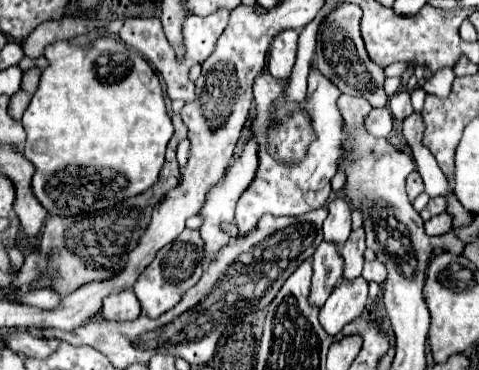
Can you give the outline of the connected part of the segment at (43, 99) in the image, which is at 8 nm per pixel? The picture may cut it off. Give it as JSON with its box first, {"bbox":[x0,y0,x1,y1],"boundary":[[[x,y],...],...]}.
{"bbox":[22,37,174,215],"boundary":[[[100,37],[88,51],[68,41],[56,41],[46,47],[44,57],[50,65],[42,71],[40,85],[22,117],[28,135],[24,157],[36,167],[32,177],[36,199],[54,215],[80,215],[106,209],[150,189],[158,181],[166,145],[174,133],[160,79],[152,67],[112,37]]]}

